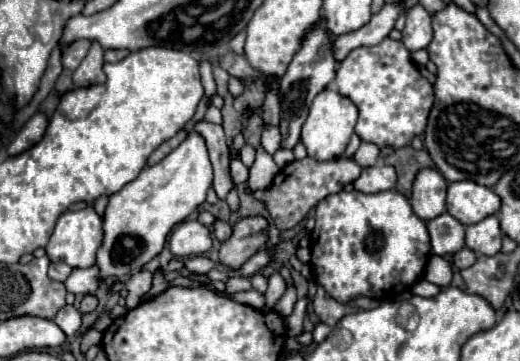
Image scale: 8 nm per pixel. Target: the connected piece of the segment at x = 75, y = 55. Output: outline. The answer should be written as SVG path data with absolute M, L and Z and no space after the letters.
M81 39L81 41L71 43L71 45L65 49L65 53L63 53L63 67L75 71L75 69L79 67L79 63L85 59L89 47L91 47L91 41L87 41L87 39Z

